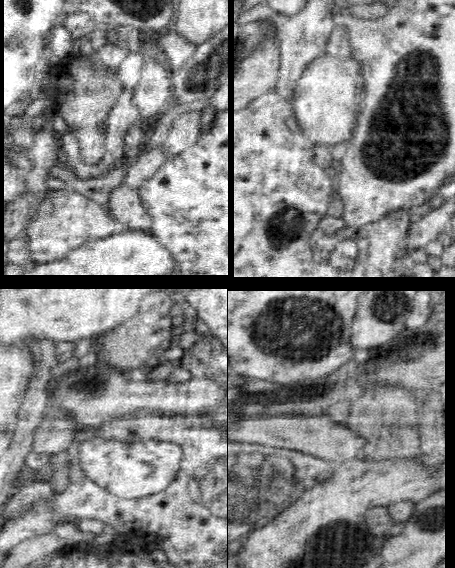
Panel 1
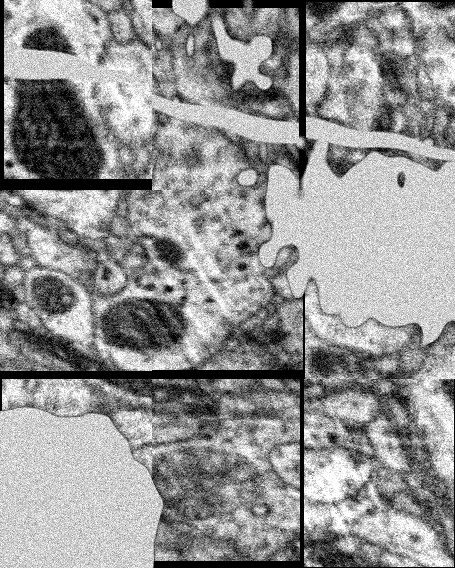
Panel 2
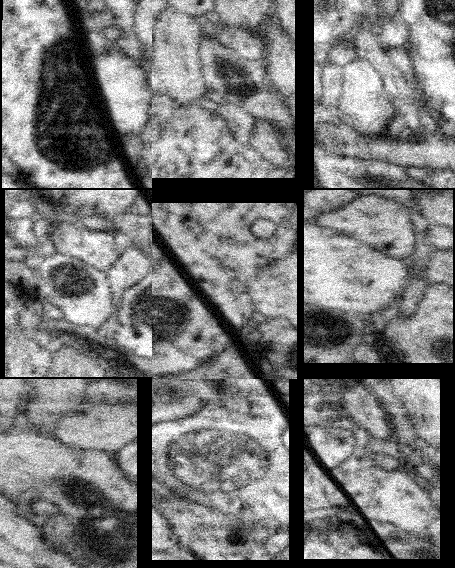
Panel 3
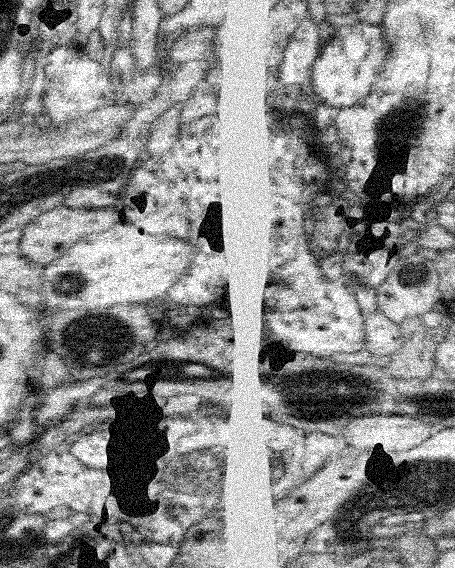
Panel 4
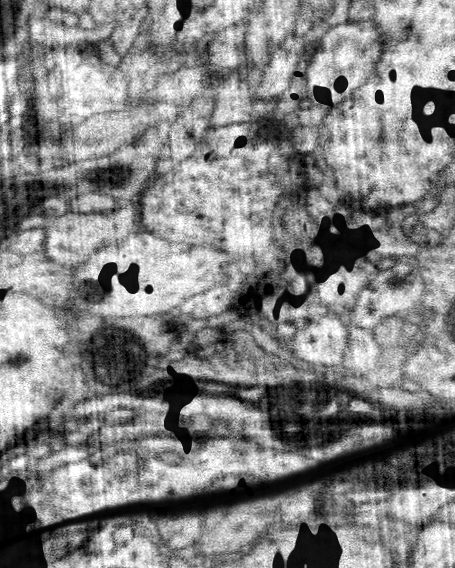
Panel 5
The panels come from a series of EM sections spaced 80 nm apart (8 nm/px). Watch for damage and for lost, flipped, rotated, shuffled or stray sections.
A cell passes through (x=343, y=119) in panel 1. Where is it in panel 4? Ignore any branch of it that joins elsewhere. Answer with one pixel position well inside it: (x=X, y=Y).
(x=352, y=61)

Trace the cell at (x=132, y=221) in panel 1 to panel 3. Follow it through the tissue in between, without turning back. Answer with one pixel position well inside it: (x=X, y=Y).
(x=328, y=196)

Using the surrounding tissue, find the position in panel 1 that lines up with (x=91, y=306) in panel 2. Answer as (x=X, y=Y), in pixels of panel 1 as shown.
(x=349, y=307)

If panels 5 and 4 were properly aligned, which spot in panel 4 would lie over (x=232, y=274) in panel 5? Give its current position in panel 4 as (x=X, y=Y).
(x=214, y=262)

